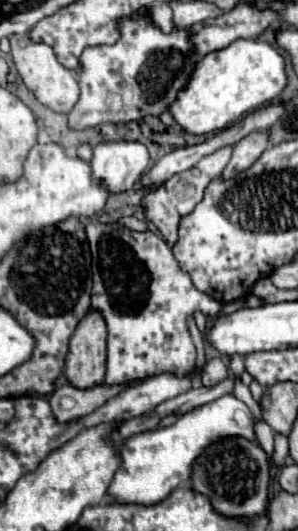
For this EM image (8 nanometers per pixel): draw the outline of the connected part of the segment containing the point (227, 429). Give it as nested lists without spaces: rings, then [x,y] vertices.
[[[222,395],[220,399],[206,403],[198,409],[192,409],[178,417],[178,421],[170,427],[160,427],[154,431],[138,433],[130,437],[122,447],[122,465],[114,473],[114,479],[108,487],[108,493],[118,503],[138,503],[138,505],[154,505],[166,499],[178,485],[190,481],[194,461],[218,439],[224,437],[244,437],[248,441],[256,441],[254,433],[254,417],[250,409],[236,399],[234,395]]]

